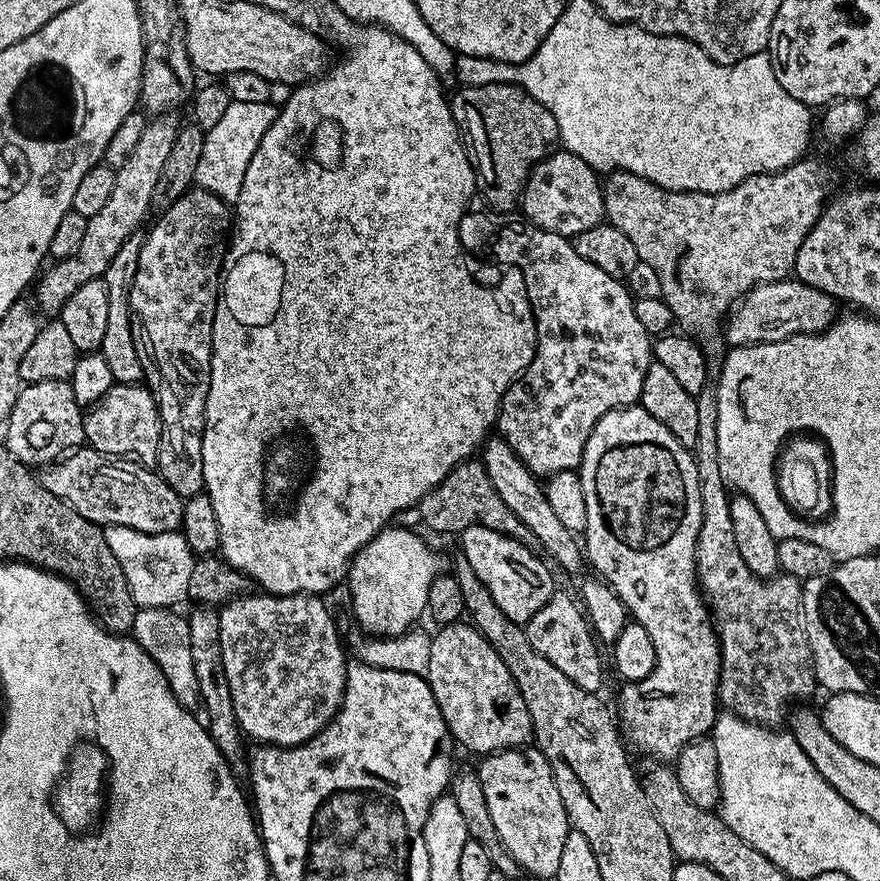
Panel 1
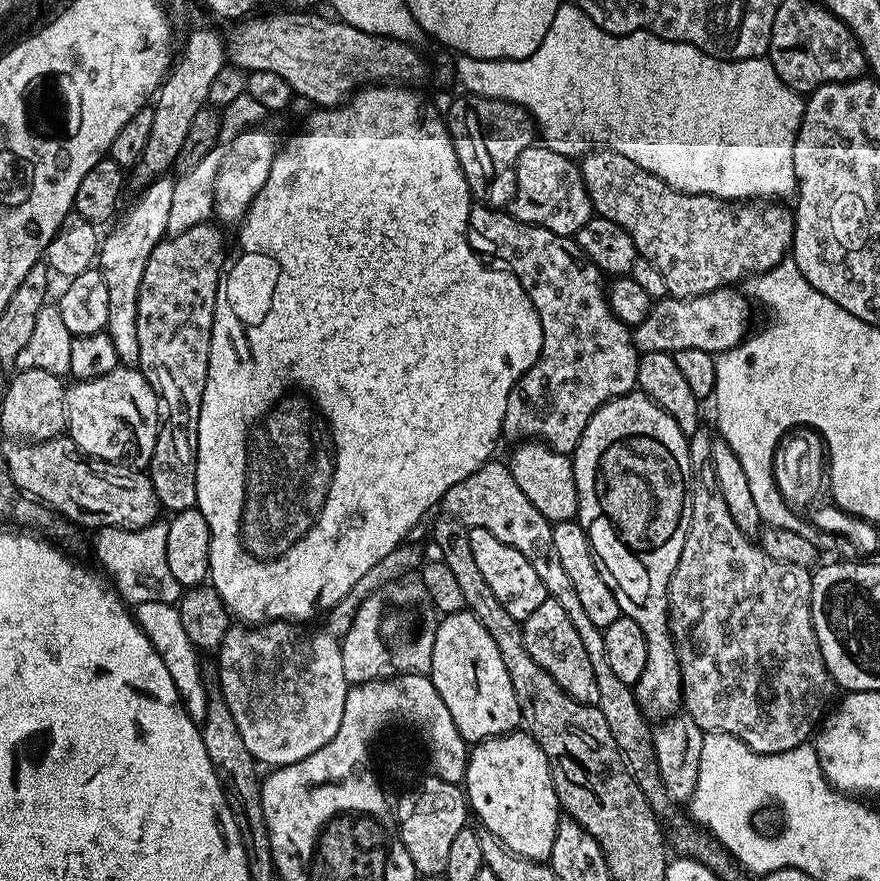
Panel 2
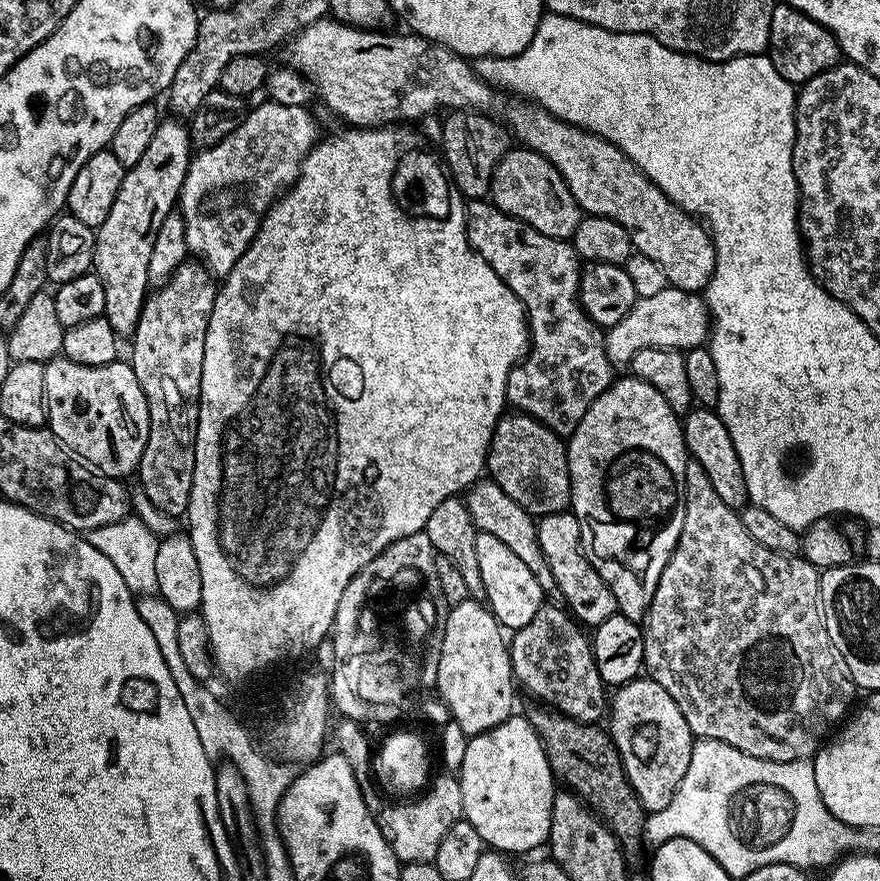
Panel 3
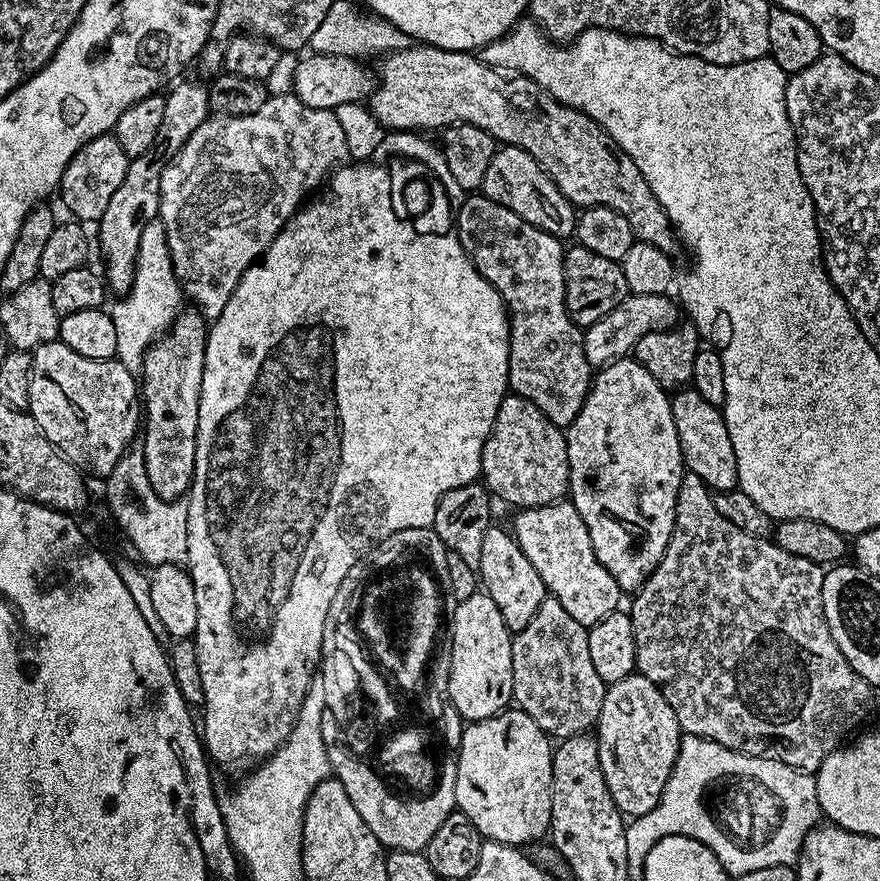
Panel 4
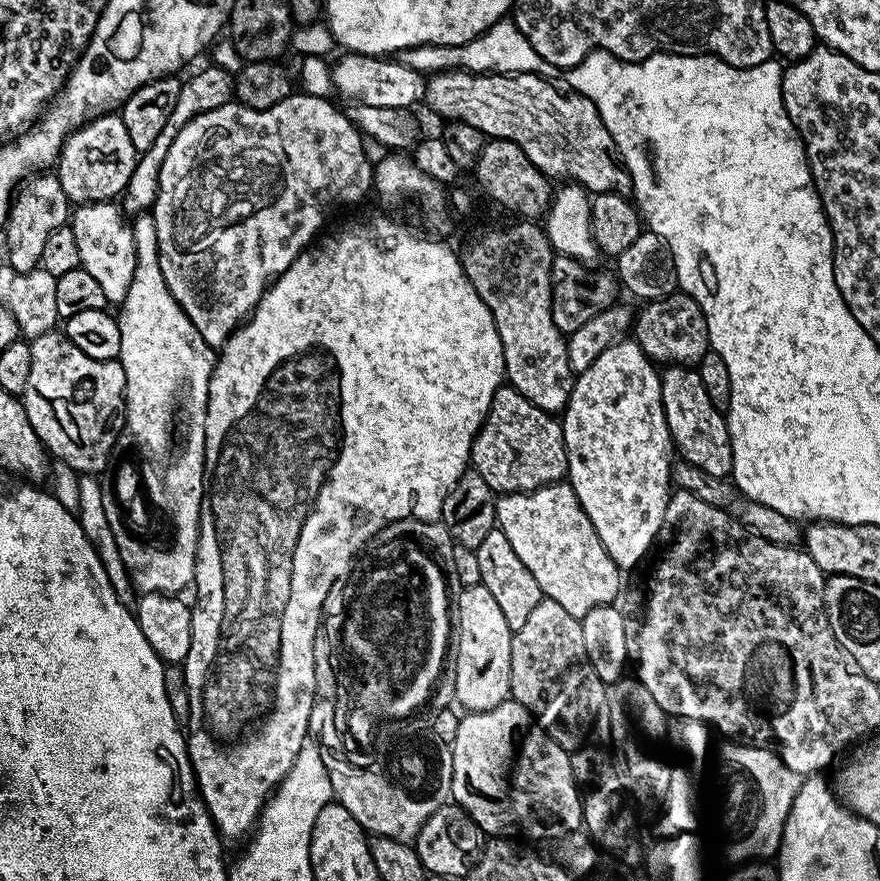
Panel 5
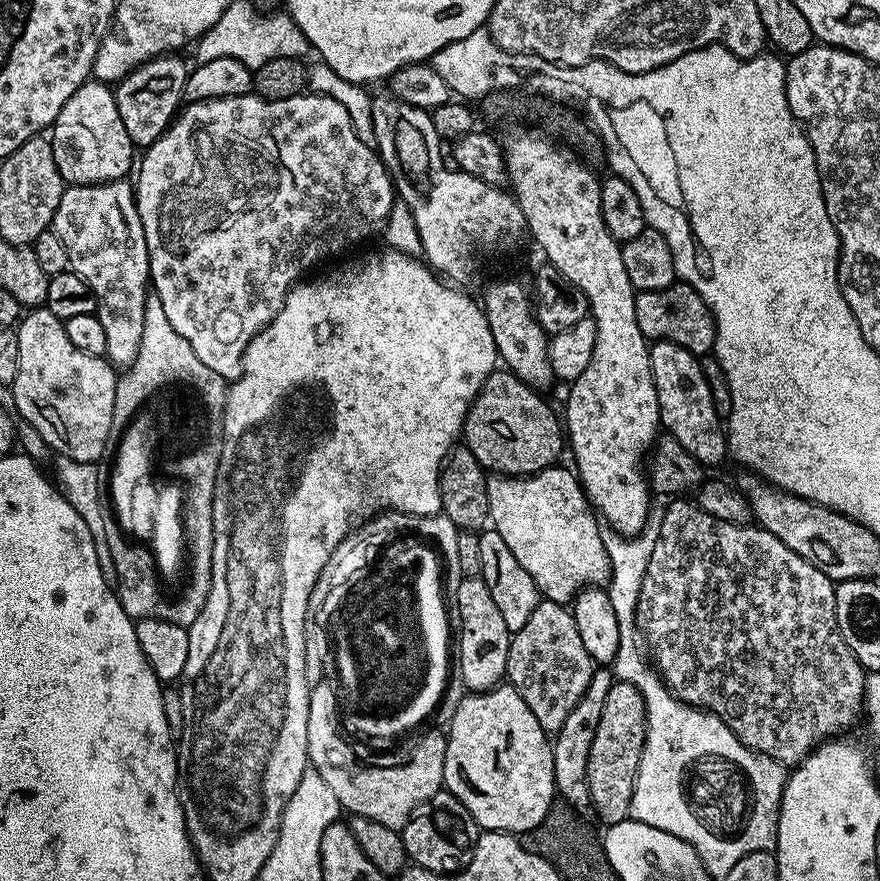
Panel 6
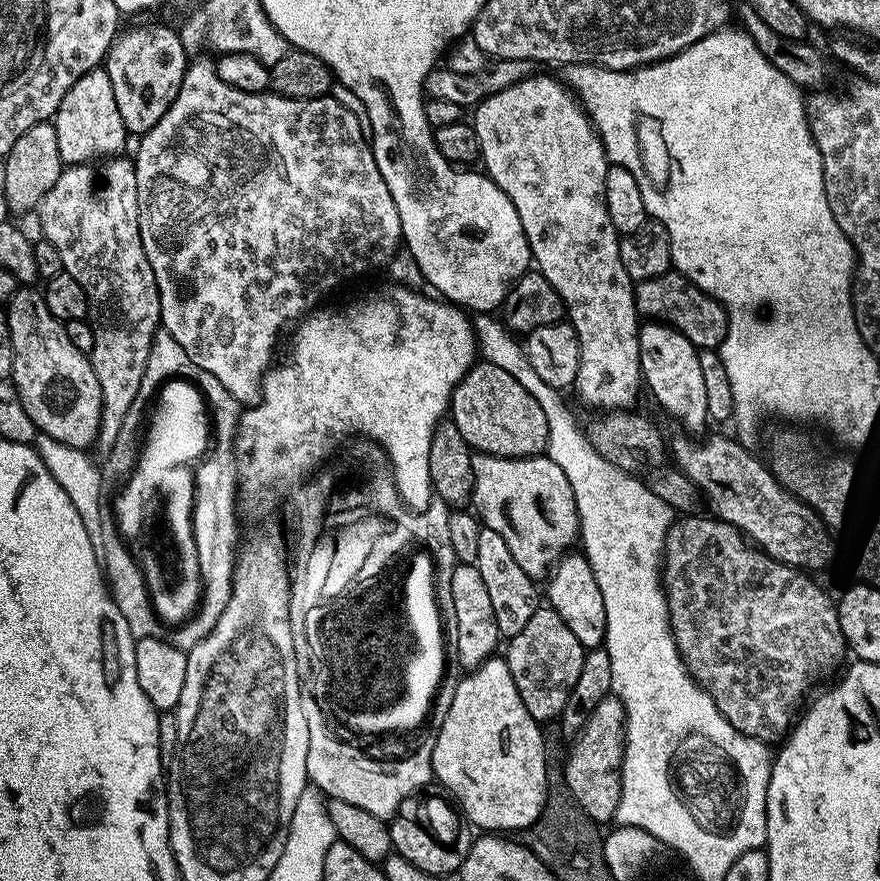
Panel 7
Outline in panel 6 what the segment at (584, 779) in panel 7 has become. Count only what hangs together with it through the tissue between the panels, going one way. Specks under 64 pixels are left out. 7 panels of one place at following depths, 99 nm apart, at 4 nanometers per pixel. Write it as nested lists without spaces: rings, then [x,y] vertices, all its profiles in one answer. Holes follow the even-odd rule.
[[[613,683],[610,694],[606,694],[606,707],[602,709],[598,730],[594,730],[594,742],[590,746],[590,754],[588,755],[588,793],[592,799],[590,808],[591,811],[596,811],[597,818],[602,822],[601,825],[617,824],[629,819],[640,755],[644,749],[645,734],[646,706],[642,694],[633,684]]]

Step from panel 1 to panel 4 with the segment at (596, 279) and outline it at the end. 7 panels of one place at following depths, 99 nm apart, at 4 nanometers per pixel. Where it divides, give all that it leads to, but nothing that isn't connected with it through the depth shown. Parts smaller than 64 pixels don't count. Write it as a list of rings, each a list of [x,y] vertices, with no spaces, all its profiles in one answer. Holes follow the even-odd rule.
[[[468,194],[454,212],[454,235],[474,262],[478,274],[486,278],[498,290],[508,309],[510,323],[510,350],[508,351],[508,386],[515,395],[526,398],[550,418],[561,430],[578,418],[588,389],[592,387],[594,370],[586,362],[584,353],[584,333],[571,320],[566,306],[566,282],[564,281],[565,245],[561,237],[551,236],[538,226],[530,226],[514,210],[498,206],[482,194]]]

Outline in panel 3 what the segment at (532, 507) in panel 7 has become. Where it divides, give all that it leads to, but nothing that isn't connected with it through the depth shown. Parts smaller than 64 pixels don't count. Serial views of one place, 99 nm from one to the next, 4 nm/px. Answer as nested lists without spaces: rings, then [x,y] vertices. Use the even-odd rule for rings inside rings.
[[[568,510],[555,512],[539,517],[536,529],[538,546],[542,546],[542,554],[546,554],[546,562],[550,566],[550,572],[554,574],[556,585],[560,587],[563,601],[565,599],[568,602],[567,611],[584,626],[595,626],[606,622],[606,618],[617,615],[614,594],[606,586],[606,582],[602,582],[598,570],[594,570],[584,545],[580,543],[578,518]]]

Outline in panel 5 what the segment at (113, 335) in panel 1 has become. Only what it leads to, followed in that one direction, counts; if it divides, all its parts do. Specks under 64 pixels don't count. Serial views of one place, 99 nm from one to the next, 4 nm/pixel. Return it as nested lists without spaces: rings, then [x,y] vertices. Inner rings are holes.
[[[217,66],[209,67],[202,69],[201,72],[194,73],[189,80],[185,79],[181,83],[178,90],[178,102],[174,102],[174,110],[170,110],[170,118],[166,118],[166,126],[162,126],[162,130],[158,134],[154,146],[150,146],[150,150],[139,153],[136,165],[134,166],[134,174],[130,174],[130,182],[126,185],[122,193],[122,208],[125,213],[144,214],[151,209],[152,204],[156,200],[158,178],[162,170],[162,162],[166,158],[166,154],[170,150],[174,138],[178,138],[182,126],[186,126],[198,114],[214,110],[218,106],[229,103],[233,99],[233,73]]]

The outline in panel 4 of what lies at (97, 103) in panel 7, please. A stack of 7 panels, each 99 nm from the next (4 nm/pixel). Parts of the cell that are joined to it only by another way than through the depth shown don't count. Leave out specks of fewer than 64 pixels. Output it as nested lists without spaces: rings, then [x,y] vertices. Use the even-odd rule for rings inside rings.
[[[112,134],[88,140],[74,154],[74,158],[70,158],[60,179],[58,197],[76,215],[73,217],[77,221],[99,222],[102,214],[106,214],[106,206],[110,203],[114,190],[118,190],[118,186],[122,186],[122,178],[126,178],[129,159]]]

